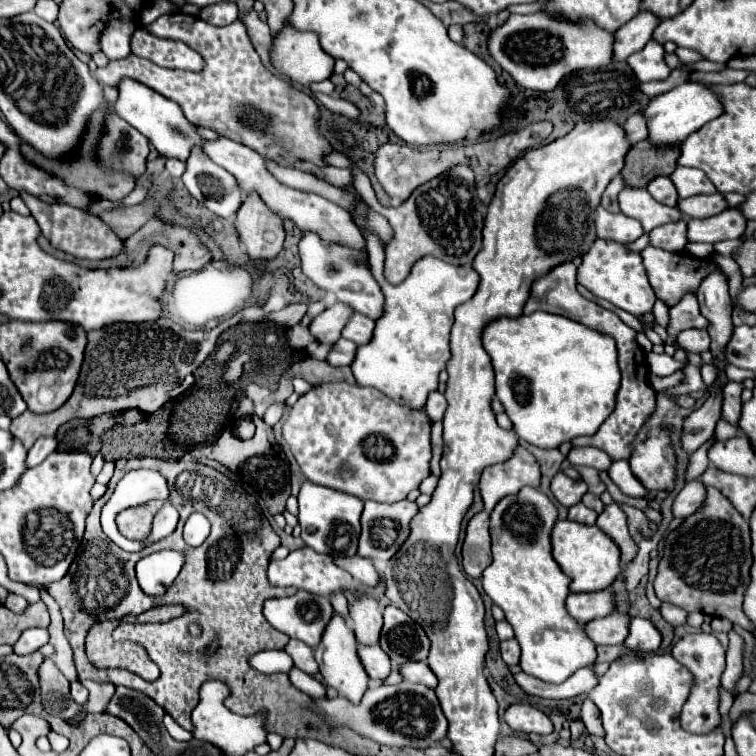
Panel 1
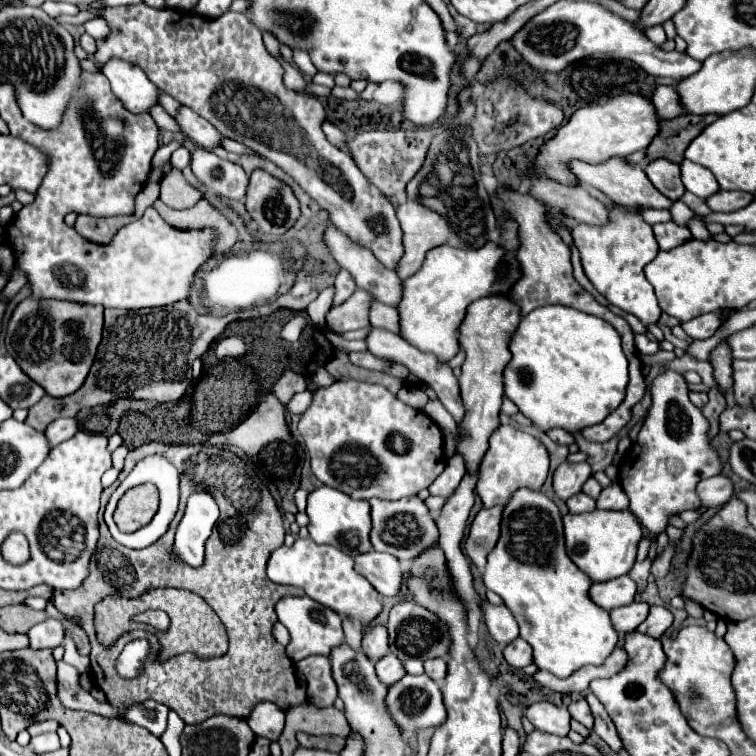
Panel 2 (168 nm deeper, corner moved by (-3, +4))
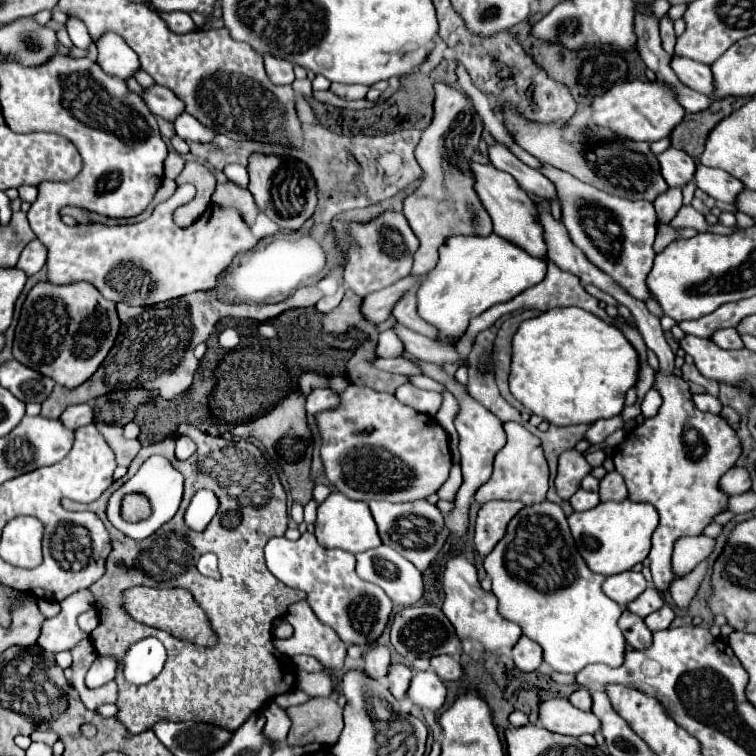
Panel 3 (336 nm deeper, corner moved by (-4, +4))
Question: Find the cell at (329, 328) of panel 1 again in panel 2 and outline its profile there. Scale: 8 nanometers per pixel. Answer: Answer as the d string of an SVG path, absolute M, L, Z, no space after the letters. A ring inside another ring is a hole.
M356 289L350 299L346 299L342 305L332 307L326 315L326 325L334 333L344 333L350 329L362 329L368 327L368 309L370 309L372 295L364 289Z

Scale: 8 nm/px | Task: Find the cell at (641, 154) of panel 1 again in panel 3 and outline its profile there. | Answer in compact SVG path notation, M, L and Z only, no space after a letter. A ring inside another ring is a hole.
M723 97L713 101L711 109L699 113L687 113L683 123L677 125L671 133L671 143L677 149L685 149L689 155L699 157L703 153L703 145L711 129L729 117L735 109L743 107L751 97Z

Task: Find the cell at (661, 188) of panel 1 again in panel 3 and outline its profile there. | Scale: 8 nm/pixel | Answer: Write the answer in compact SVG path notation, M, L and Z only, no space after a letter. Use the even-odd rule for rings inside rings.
M669 147L657 159L661 165L661 175L665 177L669 187L683 187L685 183L693 181L695 161L689 153L675 149L675 147Z

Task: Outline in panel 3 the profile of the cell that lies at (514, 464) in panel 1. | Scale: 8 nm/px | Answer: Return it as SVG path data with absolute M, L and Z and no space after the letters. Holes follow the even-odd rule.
M509 421L505 423L505 433L507 433L507 443L505 447L495 455L493 463L493 475L489 481L485 481L477 493L475 501L477 503L487 503L493 499L507 499L507 501L523 501L525 505L541 503L545 501L547 493L547 479L549 479L549 467L543 455L543 447L539 437L529 433L521 423Z

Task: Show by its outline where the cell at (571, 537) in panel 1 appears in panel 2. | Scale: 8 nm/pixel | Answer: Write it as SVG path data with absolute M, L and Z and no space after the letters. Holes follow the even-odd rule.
M590 511L580 515L564 515L566 553L572 563L584 571L590 581L610 581L628 575L636 561L636 543L642 539L642 529L630 511Z

